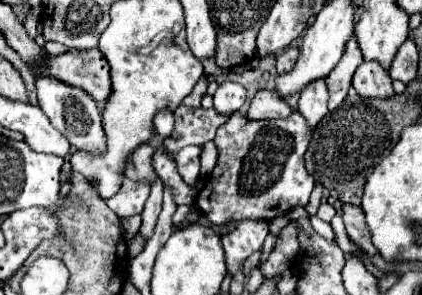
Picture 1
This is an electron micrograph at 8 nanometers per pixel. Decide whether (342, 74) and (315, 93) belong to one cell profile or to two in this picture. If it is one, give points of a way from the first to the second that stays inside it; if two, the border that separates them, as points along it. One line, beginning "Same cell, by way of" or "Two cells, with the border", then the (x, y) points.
Two cells, with the border (326, 79), (326, 84), (328, 85), (329, 91), (329, 100), (327, 103), (329, 112)

